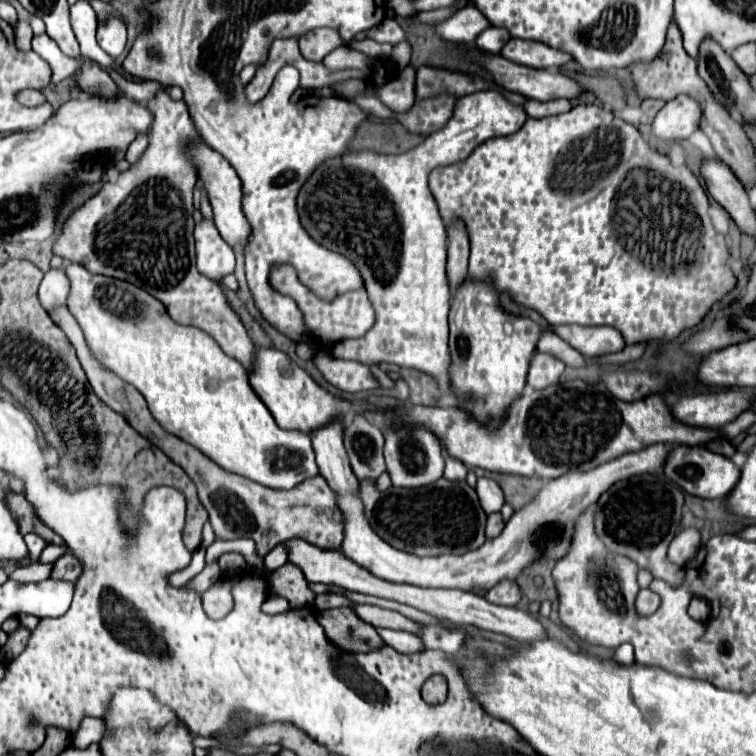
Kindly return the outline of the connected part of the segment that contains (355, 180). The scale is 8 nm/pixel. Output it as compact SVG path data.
M494 90L474 92L456 100L452 118L426 140L398 156L384 156L376 152L348 152L336 160L324 162L302 186L298 196L298 212L306 232L324 244L328 250L336 250L348 256L362 272L368 298L376 312L374 326L356 340L340 340L334 344L332 354L344 360L356 360L362 364L390 362L402 368L414 368L430 374L438 382L438 390L446 398L456 398L450 382L450 350L448 350L448 310L450 310L450 286L446 278L446 226L428 188L428 174L438 166L450 166L466 160L476 146L494 136L514 134L524 122L526 112L522 106L510 104L502 94Z

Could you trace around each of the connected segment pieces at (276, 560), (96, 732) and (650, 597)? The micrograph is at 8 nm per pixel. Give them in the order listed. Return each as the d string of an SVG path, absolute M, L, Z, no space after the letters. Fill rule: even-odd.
M277 545L264 557L264 565L268 570L276 570L288 562L288 550L284 545Z
M84 718L80 728L72 734L72 744L86 748L86 744L100 742L104 734L104 722L100 718Z
M642 588L640 594L638 594L638 598L636 598L636 610L640 614L648 616L648 614L656 612L658 606L660 606L660 596L656 592L652 592L650 588Z

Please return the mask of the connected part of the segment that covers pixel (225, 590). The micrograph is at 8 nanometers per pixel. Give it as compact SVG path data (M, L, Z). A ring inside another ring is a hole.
M226 580L216 582L204 592L204 610L214 620L224 618L232 610L232 594L230 594L230 584L226 584Z

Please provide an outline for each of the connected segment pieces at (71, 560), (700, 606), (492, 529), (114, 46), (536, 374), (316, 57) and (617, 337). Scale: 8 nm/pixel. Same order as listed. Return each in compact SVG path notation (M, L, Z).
M66 552L64 556L60 556L56 562L54 562L54 572L52 576L58 576L62 580L78 580L82 574L82 562L72 554L72 552Z
M694 597L691 600L691 607L688 608L688 614L698 621L706 621L710 616L709 602L700 597Z
M494 512L488 516L488 524L486 524L486 536L492 538L492 536L498 536L504 528L504 520L502 520L502 514L500 512Z
M110 20L104 28L98 26L96 38L104 52L118 58L126 48L126 26L120 20Z
M536 352L530 360L528 384L534 388L546 388L558 380L564 368L566 368L564 362L560 362L556 356L546 354L546 352Z
M318 28L318 30L312 30L308 32L308 36L300 38L298 40L300 44L300 52L306 60L312 60L312 62L322 62L322 58L332 52L334 48L338 48L342 44L340 36L336 30L330 30L330 28Z
M550 326L560 338L584 356L604 356L626 348L624 336L612 326Z

